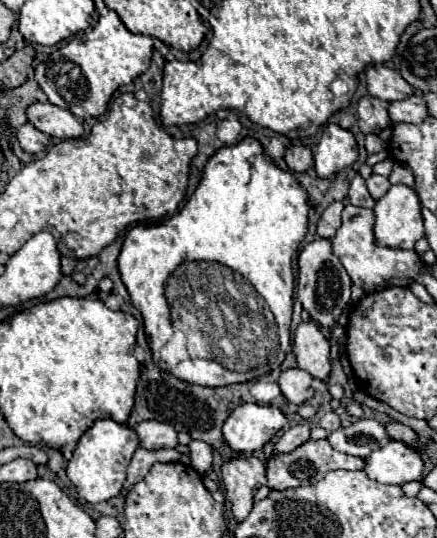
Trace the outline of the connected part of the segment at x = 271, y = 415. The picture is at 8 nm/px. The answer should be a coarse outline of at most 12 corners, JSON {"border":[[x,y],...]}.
{"border":[[241,404],[223,424],[235,454],[261,450],[287,418]]}

